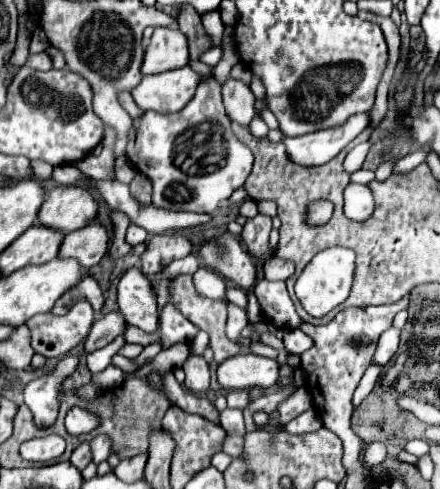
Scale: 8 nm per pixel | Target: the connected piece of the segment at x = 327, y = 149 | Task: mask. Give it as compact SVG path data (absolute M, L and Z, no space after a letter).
M359 113L349 117L345 125L313 131L299 137L285 137L283 143L287 147L289 157L295 163L315 167L331 161L367 127L367 123L369 123L369 113Z

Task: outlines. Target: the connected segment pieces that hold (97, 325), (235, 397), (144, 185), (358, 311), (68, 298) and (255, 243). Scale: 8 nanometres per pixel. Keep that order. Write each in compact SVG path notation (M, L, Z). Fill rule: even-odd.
M111 311L111 313L95 319L91 333L87 335L85 345L83 345L85 353L93 353L93 351L103 349L105 345L113 343L125 331L125 327L127 327L127 321L119 311Z
M229 391L227 405L235 407L235 409L245 409L245 405L249 403L249 399L251 399L249 391Z
M137 173L135 175L135 179L131 181L129 189L131 189L133 199L141 201L143 205L149 205L151 203L151 181L143 173Z
M409 295L393 305L381 307L349 307L343 309L327 325L311 325L301 321L301 331L313 339L313 347L301 355L301 367L307 375L307 389L313 395L313 403L325 421L325 427L337 435L337 409L351 409L353 391L359 385L369 359L375 353L379 335L391 327L393 317L409 307ZM359 339L373 339L371 343L361 343Z
M85 275L79 285L71 287L67 293L63 293L61 299L55 303L55 307L51 309L51 313L55 313L55 315L65 315L65 313L71 309L71 305L77 303L79 299L89 301L95 313L101 311L101 307L103 307L103 303L105 303L105 297L103 297L103 291L101 291L99 283L97 283L91 275Z
M259 213L259 215L247 219L241 239L243 239L249 255L253 255L255 259L263 259L269 255L269 251L271 251L269 233L271 233L271 217Z

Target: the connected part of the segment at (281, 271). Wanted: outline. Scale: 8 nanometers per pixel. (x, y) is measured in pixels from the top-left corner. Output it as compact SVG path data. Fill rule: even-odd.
M269 257L263 265L263 273L265 273L265 279L269 281L287 281L289 275L293 273L293 267L289 261L283 261L279 257Z

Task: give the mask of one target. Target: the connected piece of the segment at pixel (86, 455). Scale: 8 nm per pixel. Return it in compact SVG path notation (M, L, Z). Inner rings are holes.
M87 443L79 445L79 447L73 451L73 455L71 455L71 463L73 463L79 471L83 471L83 469L91 463L91 447L89 447Z

